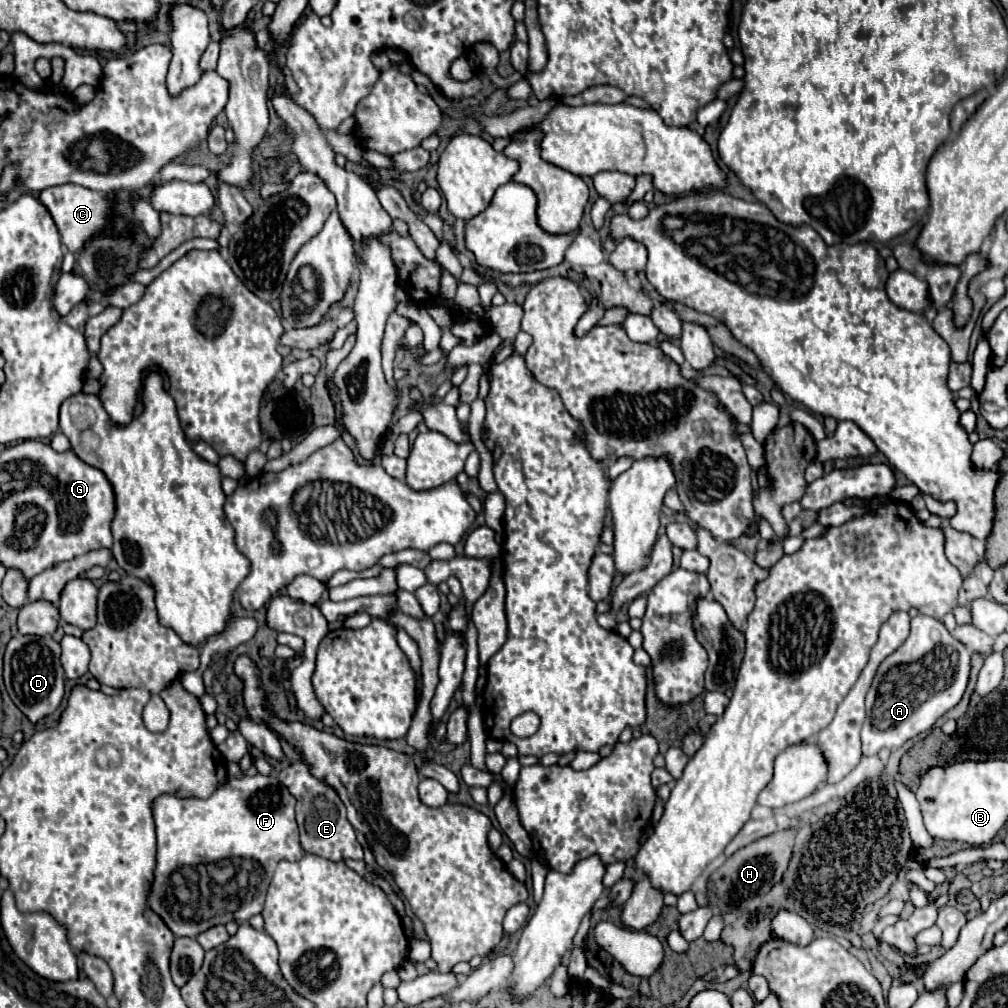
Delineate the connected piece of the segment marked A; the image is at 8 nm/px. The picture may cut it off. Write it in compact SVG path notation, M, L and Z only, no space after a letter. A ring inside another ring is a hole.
M916 615L910 621L908 639L882 661L866 695L866 721L862 727L864 755L874 755L882 747L898 749L920 733L930 731L942 715L960 703L970 679L970 659L972 649L956 641L942 621Z

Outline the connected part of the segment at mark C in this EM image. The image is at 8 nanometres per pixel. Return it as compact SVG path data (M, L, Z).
M58 185L58 187L48 187L44 191L40 191L38 195L40 203L50 211L60 237L62 237L62 245L72 251L74 255L80 253L80 249L84 247L84 243L106 225L106 217L110 213L110 195L108 193L98 193L80 185Z

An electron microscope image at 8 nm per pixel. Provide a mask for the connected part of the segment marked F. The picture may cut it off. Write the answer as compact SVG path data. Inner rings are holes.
M258 773L242 779L230 777L226 785L216 789L208 799L178 799L174 795L162 795L154 801L154 821L158 835L158 863L148 905L166 921L176 937L196 937L214 925L248 921L262 911L276 865L282 859L298 861L304 857L294 819L294 797L274 775Z

